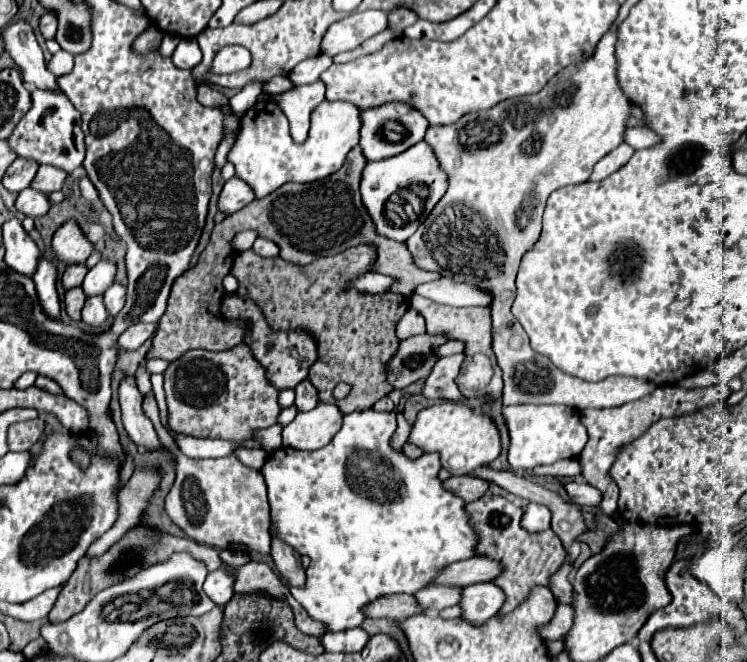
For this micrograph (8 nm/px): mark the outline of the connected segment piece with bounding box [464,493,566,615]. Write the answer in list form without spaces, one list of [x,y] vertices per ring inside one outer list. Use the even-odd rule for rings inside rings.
[[[486,493],[484,497],[468,503],[464,509],[468,513],[472,529],[476,529],[478,533],[478,545],[476,545],[478,557],[490,557],[502,565],[500,577],[490,583],[498,585],[506,593],[506,601],[498,611],[498,615],[508,615],[520,601],[524,601],[532,585],[548,583],[548,573],[552,573],[552,569],[558,569],[564,561],[566,555],[564,547],[560,545],[560,539],[552,533],[552,529],[536,535],[524,531],[520,527],[522,509],[506,501],[504,497],[494,497]]]

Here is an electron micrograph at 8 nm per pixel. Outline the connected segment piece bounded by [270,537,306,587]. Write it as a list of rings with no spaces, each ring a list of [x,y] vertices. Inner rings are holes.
[[[272,537],[272,559],[278,569],[278,573],[286,579],[290,587],[302,587],[306,583],[306,573],[304,567],[300,565],[300,555],[286,545],[284,541]]]

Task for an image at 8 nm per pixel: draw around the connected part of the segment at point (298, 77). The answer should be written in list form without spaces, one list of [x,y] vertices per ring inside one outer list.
[[[320,53],[318,57],[312,57],[308,61],[302,61],[300,65],[296,65],[296,69],[292,71],[290,81],[294,85],[304,85],[304,83],[312,83],[316,81],[328,67],[332,65],[332,57]]]

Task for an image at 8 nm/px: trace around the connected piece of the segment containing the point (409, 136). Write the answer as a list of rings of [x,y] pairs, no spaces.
[[[388,103],[376,109],[362,111],[360,119],[362,119],[360,147],[368,161],[382,161],[406,151],[410,145],[416,145],[418,141],[422,141],[428,129],[428,121],[416,109],[412,111],[412,107],[404,103]]]

